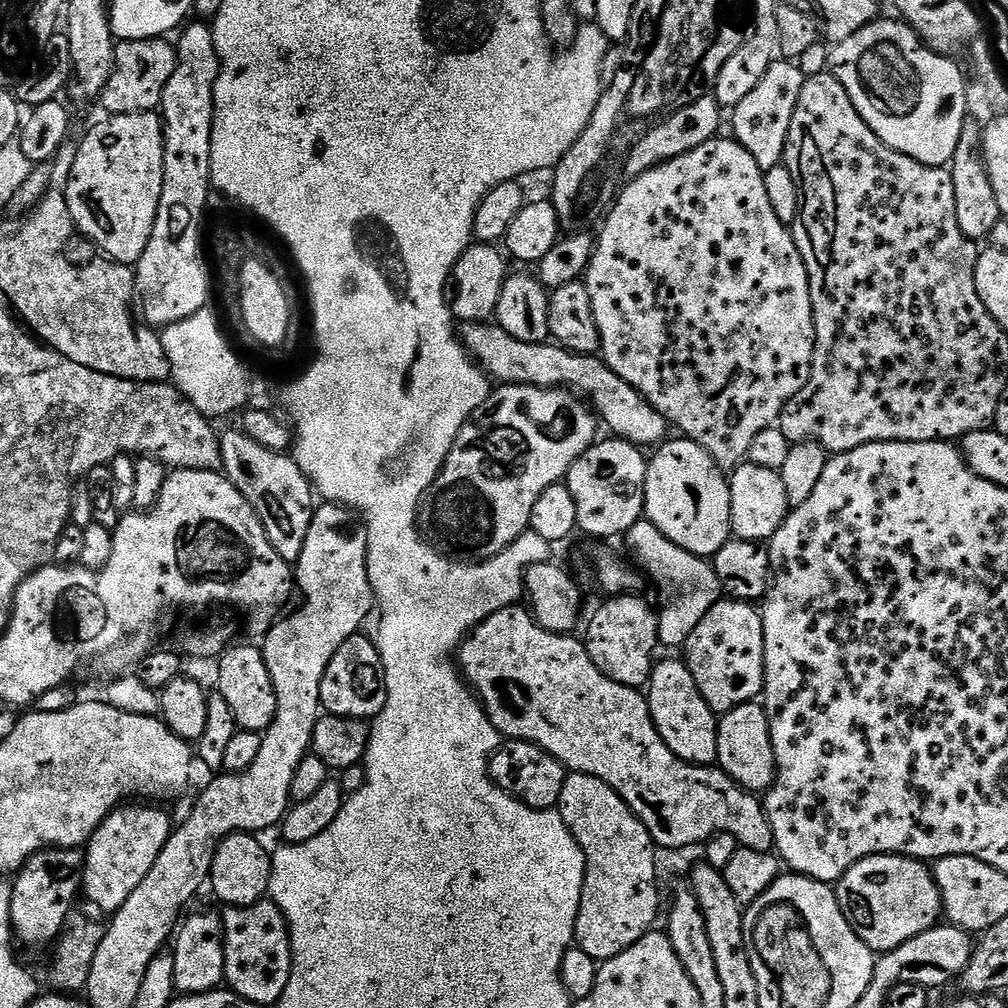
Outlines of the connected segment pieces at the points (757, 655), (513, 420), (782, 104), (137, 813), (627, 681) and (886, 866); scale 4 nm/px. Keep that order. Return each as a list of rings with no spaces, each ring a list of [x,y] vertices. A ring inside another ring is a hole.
[[[721,598],[687,643],[686,663],[713,712],[723,714],[734,706],[753,703],[764,690],[764,618],[751,603]]]
[[[500,384],[489,396],[486,403],[473,416],[464,421],[462,430],[442,466],[438,478],[433,482],[432,487],[429,488],[427,496],[424,497],[418,513],[418,524],[422,529],[423,535],[437,549],[443,550],[447,555],[465,562],[489,560],[498,554],[502,554],[502,550],[506,550],[506,546],[514,543],[523,532],[529,531],[532,515],[534,514],[534,502],[538,502],[538,498],[542,498],[542,490],[561,483],[567,477],[577,458],[587,448],[597,443],[596,424],[598,425],[598,417],[595,411],[575,391],[566,388],[539,388],[529,384]],[[480,499],[484,499],[484,508],[480,504],[476,504],[472,508],[472,500]]]
[[[777,58],[772,61],[770,70],[766,70],[762,82],[758,82],[758,86],[754,86],[754,90],[750,90],[750,94],[746,94],[746,98],[742,98],[742,102],[738,102],[738,106],[731,109],[731,135],[736,143],[750,153],[754,162],[758,162],[764,173],[783,161],[790,118],[794,118],[794,106],[798,106],[798,94],[805,79],[799,63],[787,58]]]
[[[132,802],[127,806],[115,808],[98,826],[91,836],[84,852],[83,895],[96,908],[105,914],[111,914],[124,905],[126,898],[142,886],[142,878],[150,874],[154,862],[158,862],[158,854],[162,854],[162,846],[171,838],[174,831],[174,820],[163,812],[163,807],[143,808],[143,803]]]
[[[625,594],[605,599],[605,604],[593,614],[588,624],[586,647],[594,666],[598,666],[602,674],[628,688],[640,690],[652,678],[660,638],[657,609],[652,609],[638,597],[636,594]]]
[[[871,856],[854,865],[835,885],[842,914],[873,953],[883,954],[941,923],[944,903],[933,869],[910,856]]]

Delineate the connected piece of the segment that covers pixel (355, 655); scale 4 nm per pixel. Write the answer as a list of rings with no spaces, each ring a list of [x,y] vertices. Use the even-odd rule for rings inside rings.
[[[364,634],[351,636],[330,658],[326,674],[322,678],[320,702],[323,711],[330,716],[349,716],[355,720],[374,718],[386,706],[386,674],[382,658],[375,643]]]

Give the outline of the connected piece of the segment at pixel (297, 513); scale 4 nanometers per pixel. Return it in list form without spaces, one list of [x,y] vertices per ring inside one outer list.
[[[243,430],[223,433],[220,436],[220,449],[224,462],[223,475],[227,476],[252,504],[252,509],[258,514],[274,550],[278,550],[284,560],[299,560],[302,546],[306,546],[306,534],[310,534],[312,525],[312,481],[296,465],[291,455],[258,446],[258,442]]]

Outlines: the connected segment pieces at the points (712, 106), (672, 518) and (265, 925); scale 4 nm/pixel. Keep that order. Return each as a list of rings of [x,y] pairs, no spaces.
[[[705,94],[702,98],[690,102],[690,106],[653,123],[633,144],[622,165],[623,175],[628,178],[640,176],[643,172],[654,170],[659,164],[670,162],[682,154],[690,154],[690,150],[698,150],[698,146],[717,139],[721,135],[720,115],[722,109],[715,95]]]
[[[687,438],[669,439],[648,460],[644,487],[644,516],[682,550],[715,558],[718,550],[733,539],[729,477],[702,446]]]
[[[270,898],[256,904],[234,908],[225,907],[224,922],[224,978],[227,987],[257,1006],[275,1006],[286,990],[292,973],[292,939],[288,923],[280,907]]]

